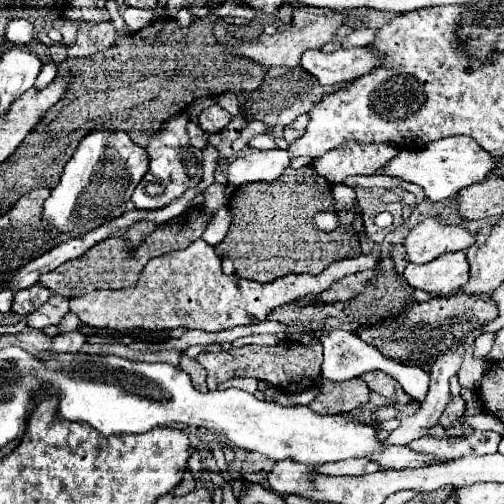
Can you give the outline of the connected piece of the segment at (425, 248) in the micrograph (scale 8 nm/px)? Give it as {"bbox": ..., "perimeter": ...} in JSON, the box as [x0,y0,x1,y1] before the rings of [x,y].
{"bbox":[405,216,477,264],"perimeter":[[[431,216],[409,232],[405,238],[405,252],[409,262],[421,264],[435,260],[445,252],[467,250],[473,246],[473,240],[477,240],[477,234],[465,226],[451,226],[441,222],[441,216]]]}

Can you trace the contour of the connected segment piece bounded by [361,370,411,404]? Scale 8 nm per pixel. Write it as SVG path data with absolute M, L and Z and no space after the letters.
M375 370L375 372L363 374L361 378L365 380L365 384L367 384L373 392L385 396L387 400L391 400L391 402L395 402L395 404L407 404L407 402L411 402L409 394L401 388L401 384L399 384L395 378L391 378L389 374L385 374L385 372Z

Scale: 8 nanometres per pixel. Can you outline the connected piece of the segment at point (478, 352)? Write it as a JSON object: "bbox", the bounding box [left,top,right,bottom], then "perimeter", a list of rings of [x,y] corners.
{"bbox":[473,332,495,358],"perimeter":[[[483,332],[483,334],[479,334],[479,336],[475,338],[473,356],[475,356],[475,358],[485,358],[487,352],[491,350],[491,346],[493,346],[493,340],[495,340],[495,334],[491,334],[491,332]]]}

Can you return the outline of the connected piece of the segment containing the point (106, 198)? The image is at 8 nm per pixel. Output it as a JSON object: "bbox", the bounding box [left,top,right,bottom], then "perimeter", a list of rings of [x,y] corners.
{"bbox":[41,128,149,236],"perimeter":[[[109,128],[89,132],[67,162],[61,182],[45,200],[41,212],[43,222],[61,234],[81,236],[97,226],[103,226],[107,220],[119,218],[125,212],[125,204],[129,202],[135,186],[147,174],[149,162],[147,150],[135,144],[125,132],[111,132]]]}

